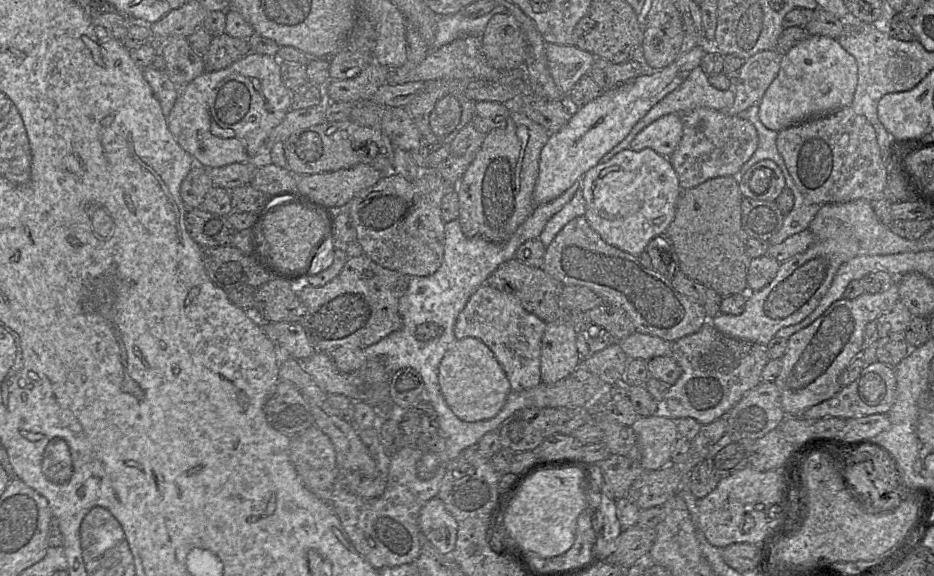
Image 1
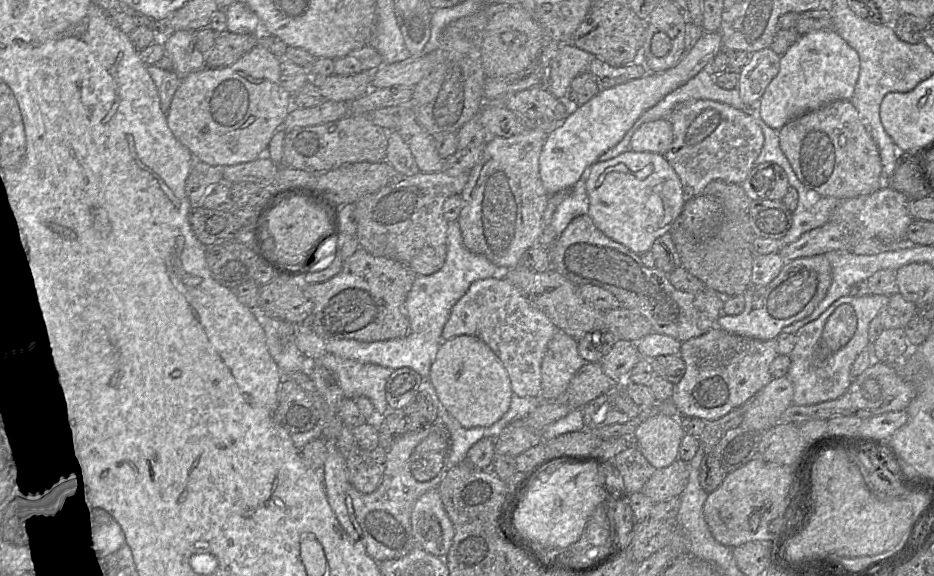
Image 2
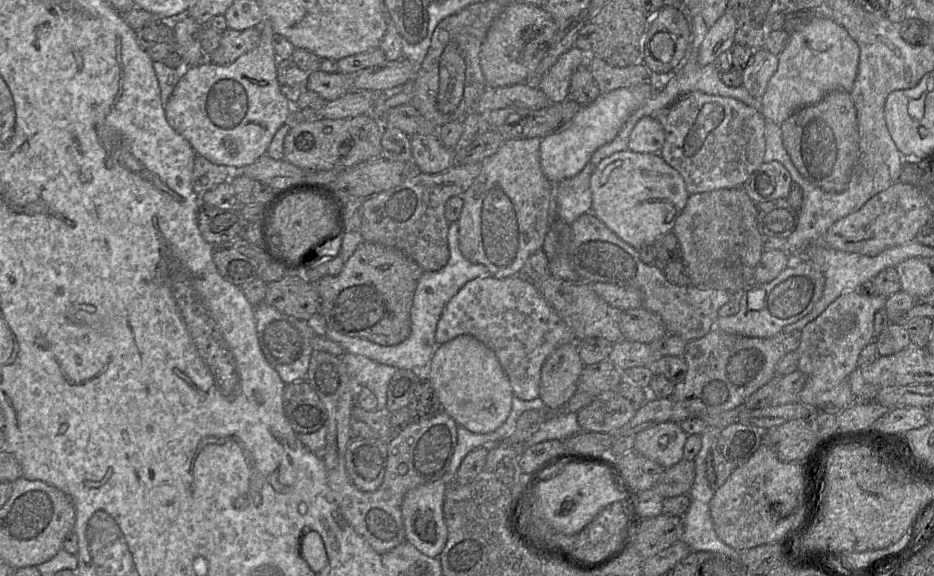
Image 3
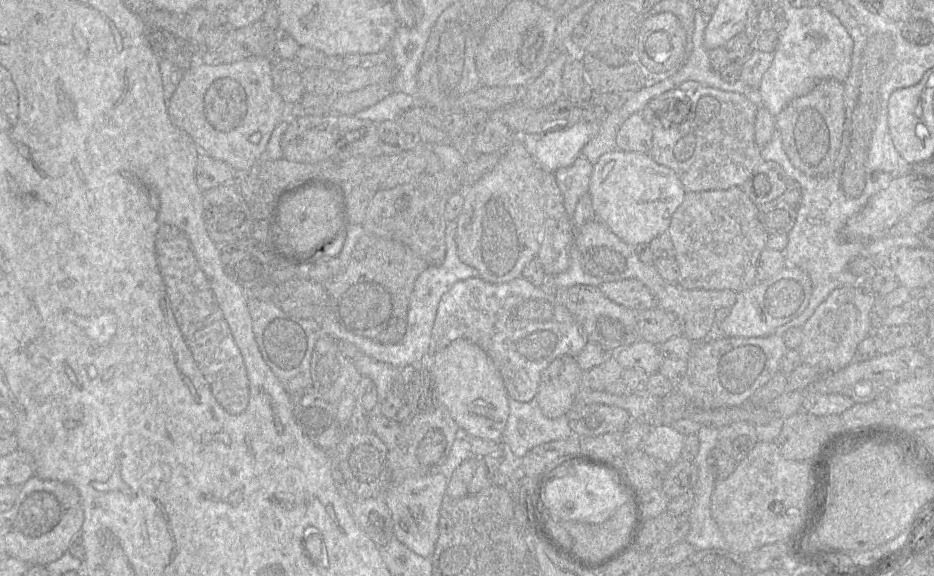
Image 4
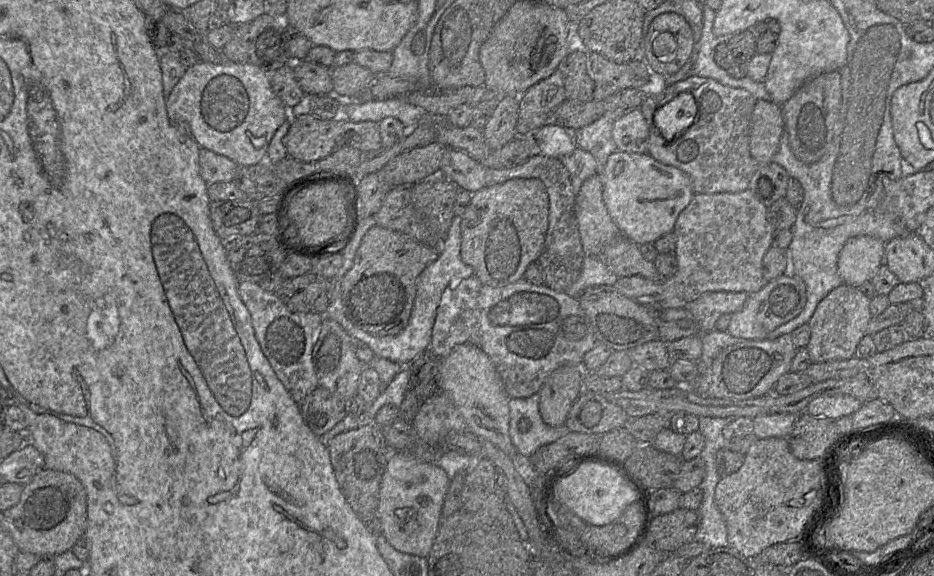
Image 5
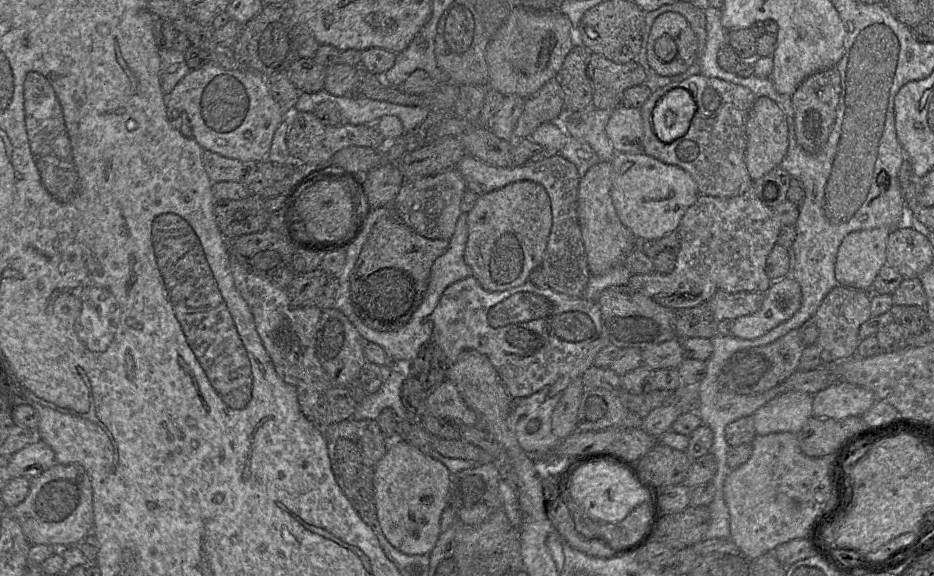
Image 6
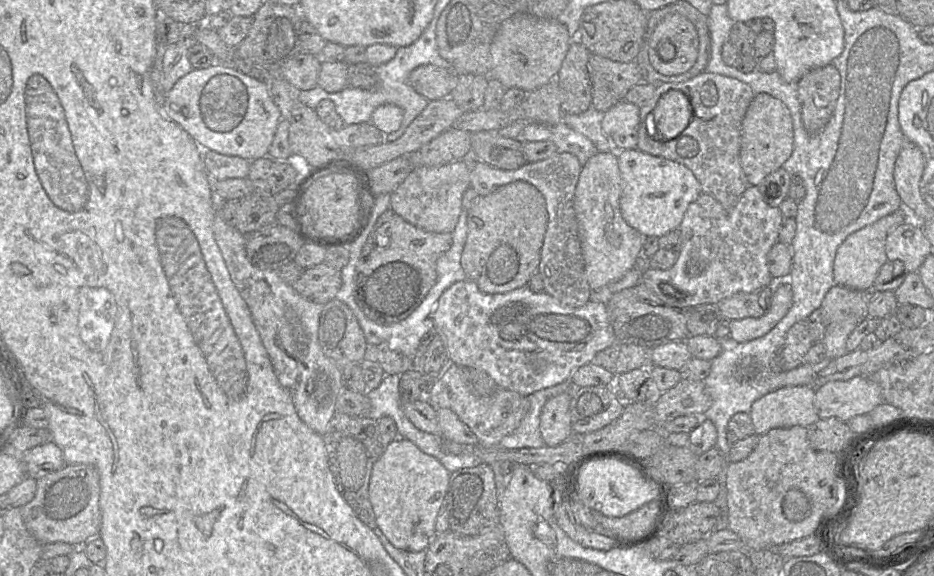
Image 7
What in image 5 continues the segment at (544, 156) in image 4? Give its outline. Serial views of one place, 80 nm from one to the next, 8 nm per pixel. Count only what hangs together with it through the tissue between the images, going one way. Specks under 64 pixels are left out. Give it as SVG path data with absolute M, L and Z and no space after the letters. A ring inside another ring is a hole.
M557 122L543 125L534 136L539 154L555 158L571 154L578 147L574 131L568 130Z

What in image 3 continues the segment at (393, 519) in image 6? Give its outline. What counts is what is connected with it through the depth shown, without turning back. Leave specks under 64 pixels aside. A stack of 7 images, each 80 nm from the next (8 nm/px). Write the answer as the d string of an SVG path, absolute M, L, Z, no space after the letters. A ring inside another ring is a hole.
M447 479L419 485L406 493L401 504L401 513L405 528L406 541L421 553L438 558L447 541L447 527L443 516L443 503L447 489Z

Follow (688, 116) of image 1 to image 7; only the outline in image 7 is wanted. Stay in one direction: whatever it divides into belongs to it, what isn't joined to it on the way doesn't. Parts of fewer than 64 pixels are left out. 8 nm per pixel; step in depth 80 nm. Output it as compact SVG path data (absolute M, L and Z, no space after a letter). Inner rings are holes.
M702 72L687 81L668 83L655 89L651 100L640 109L637 148L643 153L678 162L690 169L702 187L702 193L732 210L746 189L751 186L740 163L741 128L746 111L755 97L752 88L738 79ZM670 90L684 93L692 107L688 127L673 140L662 140L653 120L653 111L660 98Z

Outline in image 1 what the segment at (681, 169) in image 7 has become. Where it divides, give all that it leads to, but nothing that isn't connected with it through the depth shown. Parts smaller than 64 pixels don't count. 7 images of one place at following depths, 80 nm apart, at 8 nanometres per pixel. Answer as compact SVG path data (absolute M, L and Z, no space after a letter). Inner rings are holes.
M651 148L641 151L625 149L609 161L600 162L584 174L581 188L586 201L584 216L590 226L606 243L635 256L639 256L655 236L667 231L676 215L677 200L682 193L677 173L669 158Z

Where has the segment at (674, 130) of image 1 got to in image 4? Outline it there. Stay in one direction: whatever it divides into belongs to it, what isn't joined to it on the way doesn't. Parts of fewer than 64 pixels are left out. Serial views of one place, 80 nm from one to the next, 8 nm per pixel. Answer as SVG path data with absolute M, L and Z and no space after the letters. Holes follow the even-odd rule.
M634 113L620 126L616 135L617 149L649 153L652 148L653 131L641 113Z

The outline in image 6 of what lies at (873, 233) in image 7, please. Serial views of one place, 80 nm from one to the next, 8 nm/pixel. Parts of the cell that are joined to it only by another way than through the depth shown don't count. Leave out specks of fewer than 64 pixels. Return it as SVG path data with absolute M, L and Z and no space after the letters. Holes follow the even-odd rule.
M879 227L846 235L839 246L835 278L840 285L865 290L886 265L886 245L891 229Z

